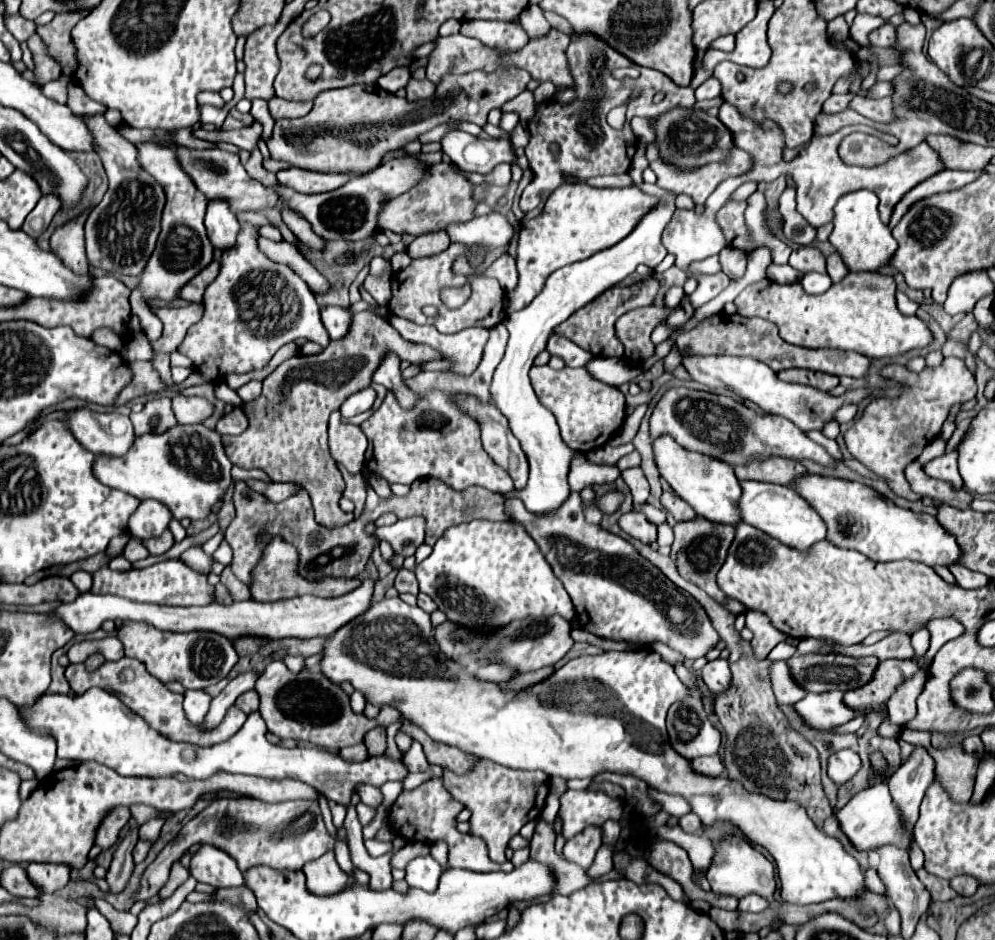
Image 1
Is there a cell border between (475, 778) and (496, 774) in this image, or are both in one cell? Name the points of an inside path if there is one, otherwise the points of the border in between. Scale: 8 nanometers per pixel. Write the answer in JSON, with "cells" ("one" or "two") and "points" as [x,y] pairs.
{"cells":"one","points":[[481,782]]}

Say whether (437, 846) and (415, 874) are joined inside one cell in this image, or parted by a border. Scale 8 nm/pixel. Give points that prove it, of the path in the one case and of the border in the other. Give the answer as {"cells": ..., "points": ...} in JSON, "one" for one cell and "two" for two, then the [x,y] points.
{"cells":"two","points":[[430,854],[432,855],[432,857],[434,857],[434,859],[436,859],[436,861],[438,861],[438,863],[443,868],[445,868]]}

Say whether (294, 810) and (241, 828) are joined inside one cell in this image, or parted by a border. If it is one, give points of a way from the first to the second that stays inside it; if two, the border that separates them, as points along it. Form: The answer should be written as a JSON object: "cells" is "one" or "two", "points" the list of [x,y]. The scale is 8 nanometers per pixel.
{"cells":"one","points":[[266,829]]}

